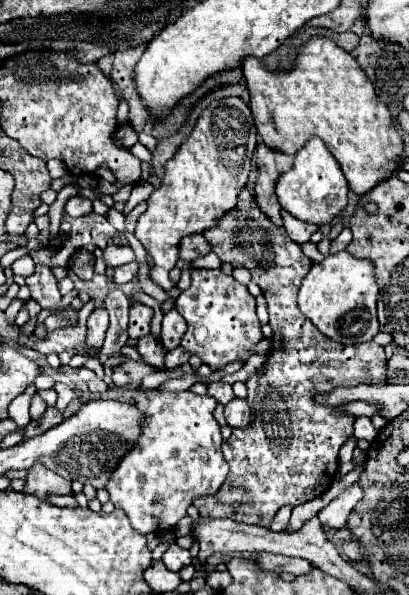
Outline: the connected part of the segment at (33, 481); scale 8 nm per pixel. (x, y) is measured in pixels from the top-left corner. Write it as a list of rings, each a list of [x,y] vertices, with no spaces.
[[[35,463],[25,477],[23,493],[35,495],[37,499],[47,499],[51,495],[71,495],[71,481],[59,477],[45,465]]]

